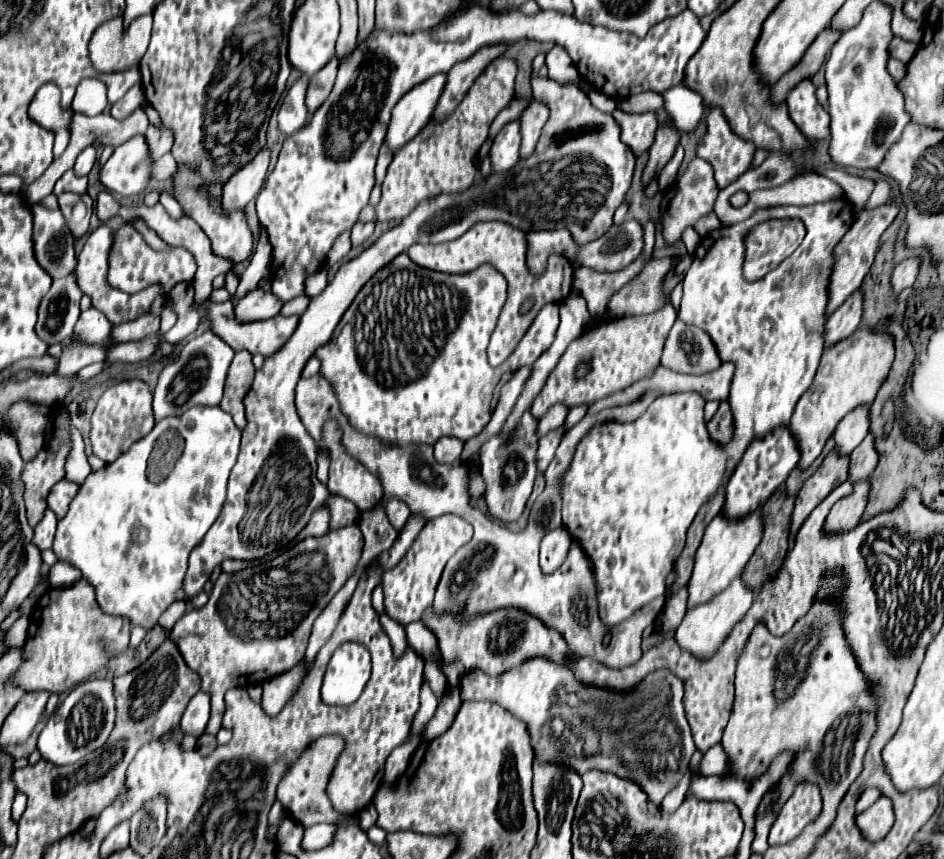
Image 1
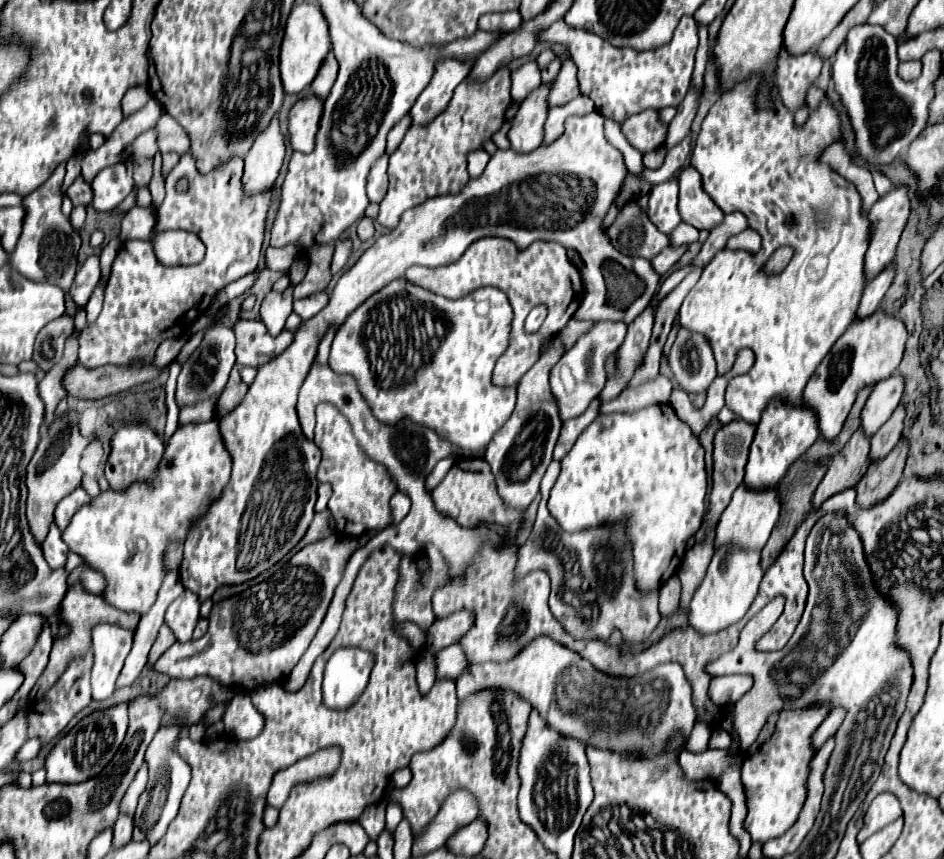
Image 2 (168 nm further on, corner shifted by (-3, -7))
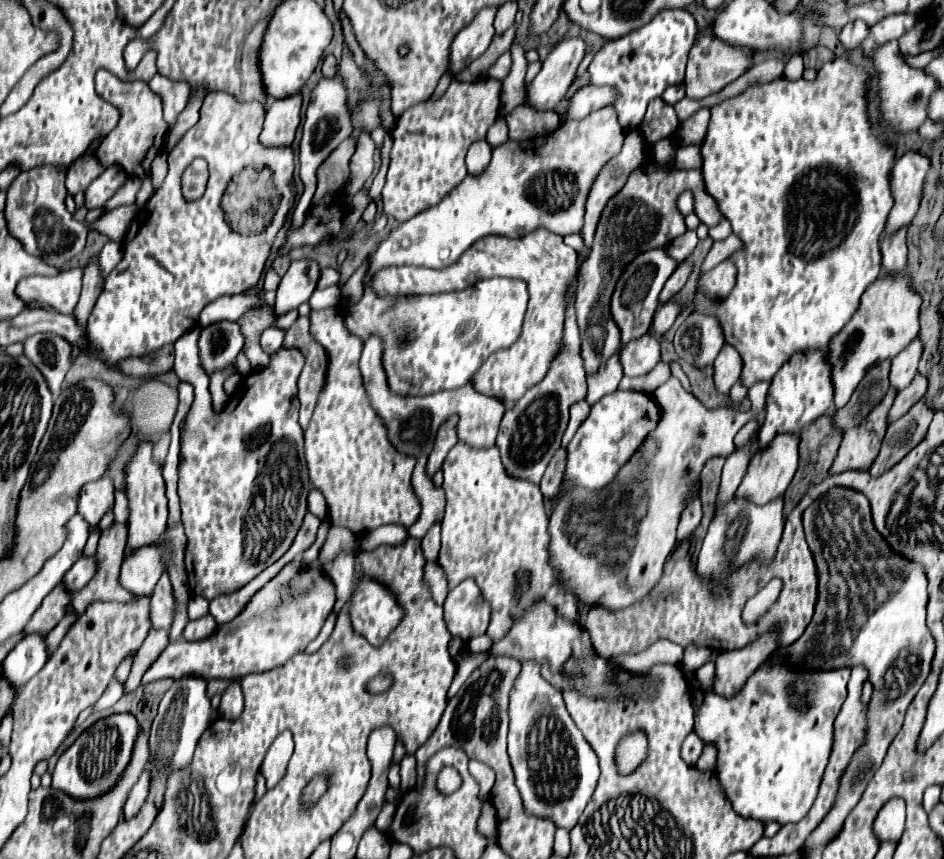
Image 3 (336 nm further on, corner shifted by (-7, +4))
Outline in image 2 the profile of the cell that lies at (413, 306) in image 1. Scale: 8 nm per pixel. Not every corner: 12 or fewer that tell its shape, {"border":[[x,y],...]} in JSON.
{"border":[[392,281],[338,327],[330,367],[382,423],[476,453],[512,307]]}

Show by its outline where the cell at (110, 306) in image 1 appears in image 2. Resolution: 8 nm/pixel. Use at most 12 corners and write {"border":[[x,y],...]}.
{"border":[[88,257],[70,287],[70,299],[84,307],[100,279],[98,257]]}

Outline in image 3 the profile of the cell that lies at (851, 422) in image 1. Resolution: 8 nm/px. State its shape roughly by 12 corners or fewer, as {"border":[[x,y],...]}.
{"border":[[920,340],[892,360],[890,386],[902,392],[916,376]]}

